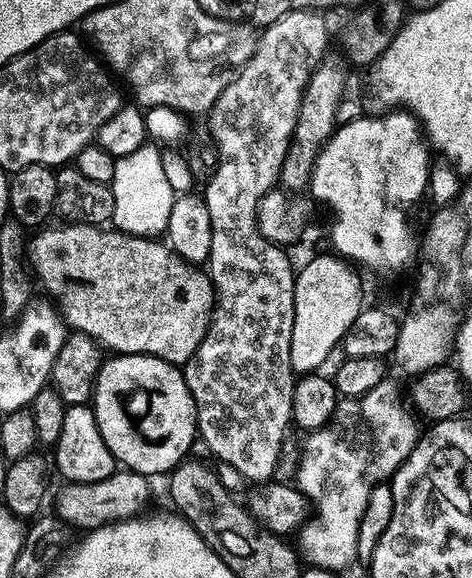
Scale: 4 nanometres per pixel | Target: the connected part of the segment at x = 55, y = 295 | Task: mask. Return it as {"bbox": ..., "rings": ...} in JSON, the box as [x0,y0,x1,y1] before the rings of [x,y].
{"bbox":[29,222,215,364],"rings":[[[80,222],[59,225],[63,226],[48,225],[36,233],[40,233],[36,238],[32,237],[30,239],[29,266],[37,282],[37,277],[39,277],[40,284],[47,289],[48,295],[46,294],[46,297],[53,303],[64,323],[72,331],[92,338],[104,351],[111,350],[107,352],[114,352],[115,354],[148,354],[166,362],[186,364],[193,356],[193,352],[201,344],[201,340],[207,331],[207,326],[211,323],[211,312],[215,308],[215,287],[211,285],[210,277],[196,265],[174,254],[166,241],[153,238],[139,238],[136,234],[125,234],[122,230],[104,228],[103,226],[86,226]]]}

